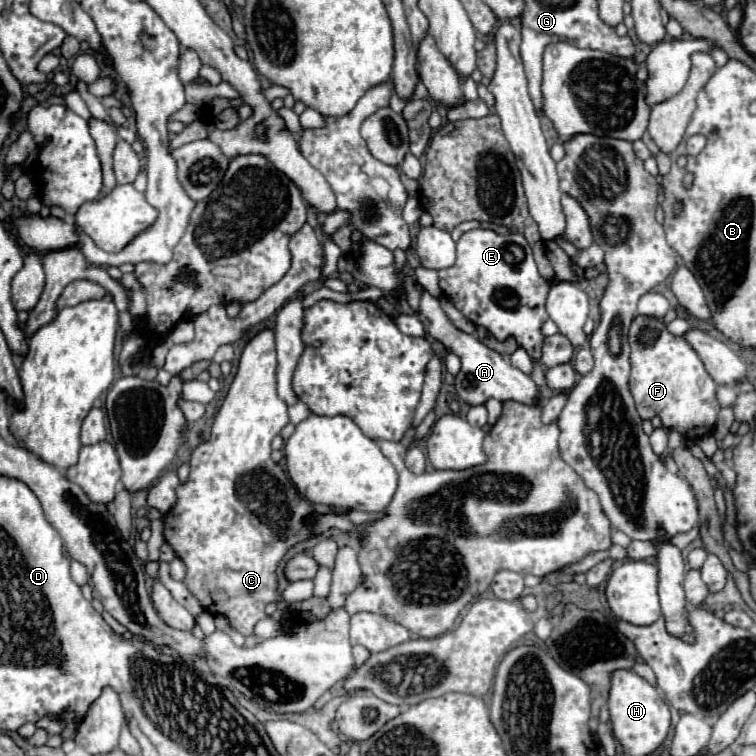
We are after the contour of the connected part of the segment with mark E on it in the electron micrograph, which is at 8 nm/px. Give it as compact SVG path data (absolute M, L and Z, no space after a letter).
M483 228L463 234L457 242L455 264L439 270L439 286L467 320L487 328L487 332L499 342L513 336L517 346L523 348L533 362L541 362L541 348L545 340L541 326L549 318L545 300L551 284L541 278L531 246L523 234L511 232L501 236Z

